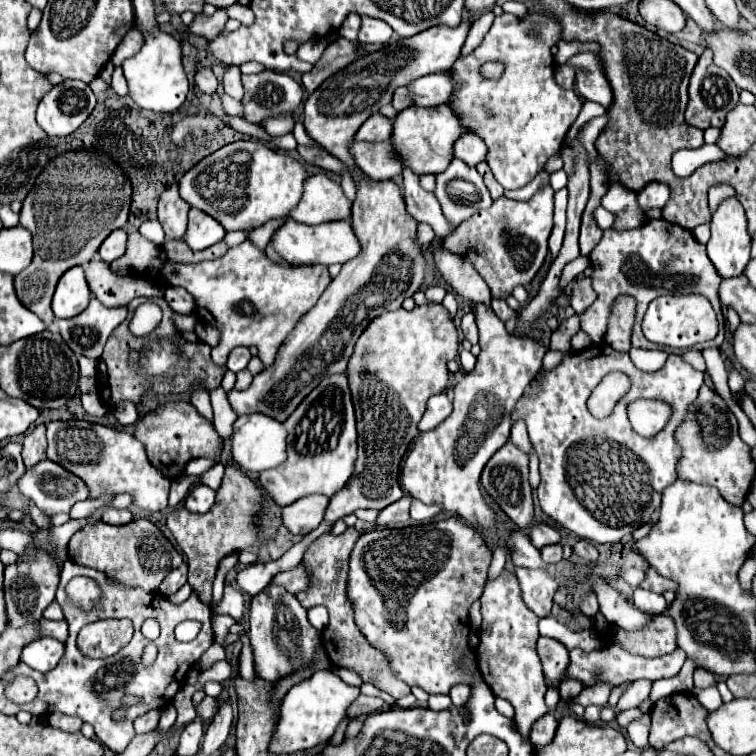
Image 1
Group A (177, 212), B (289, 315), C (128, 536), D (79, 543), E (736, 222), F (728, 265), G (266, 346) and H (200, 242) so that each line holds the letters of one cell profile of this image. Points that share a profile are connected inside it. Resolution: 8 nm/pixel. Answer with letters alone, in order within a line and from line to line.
A
B G
C D
E F
H

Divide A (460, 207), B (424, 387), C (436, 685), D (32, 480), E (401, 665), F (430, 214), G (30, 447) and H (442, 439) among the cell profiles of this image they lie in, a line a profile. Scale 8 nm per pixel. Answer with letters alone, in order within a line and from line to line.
A
B
C E
D
F
G
H

